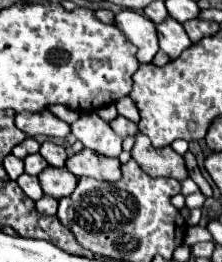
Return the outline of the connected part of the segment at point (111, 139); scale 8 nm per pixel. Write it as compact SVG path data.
M95 111L81 113L81 117L75 123L71 123L71 133L85 147L89 147L101 155L119 157L119 153L121 153L121 137Z

